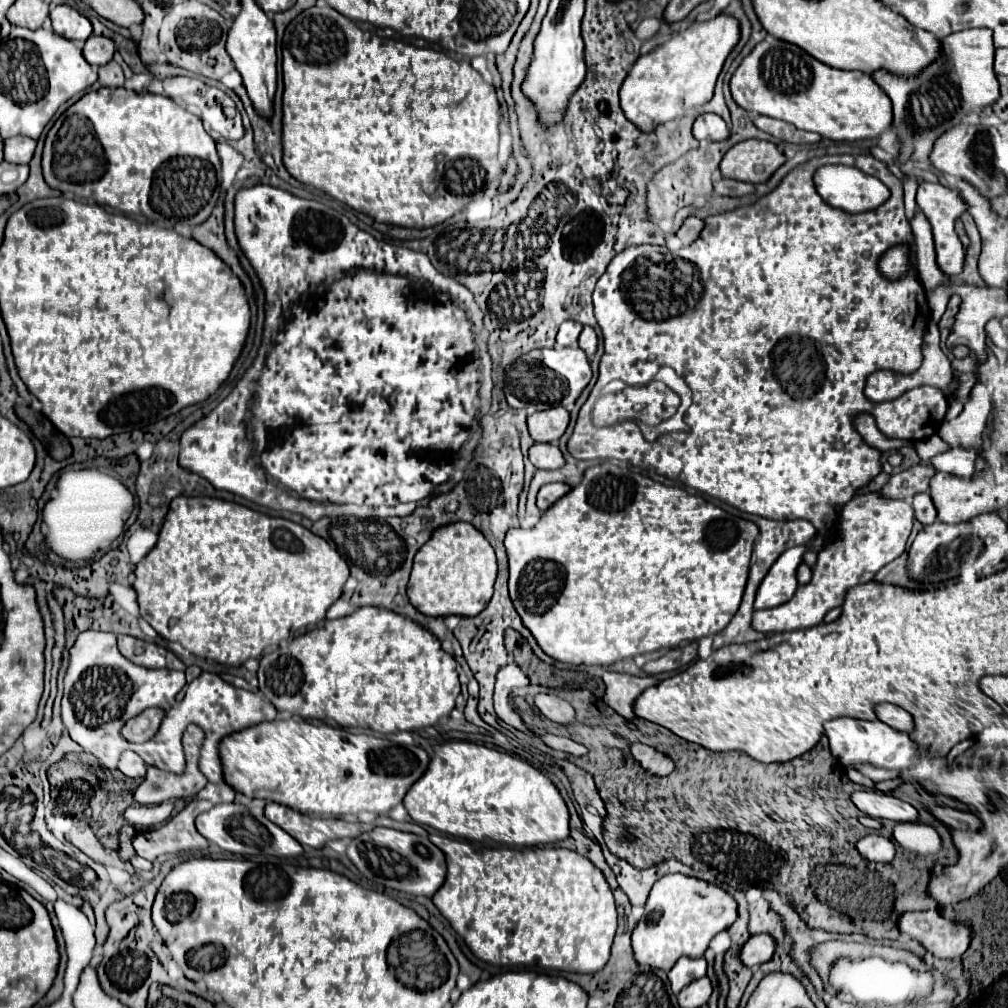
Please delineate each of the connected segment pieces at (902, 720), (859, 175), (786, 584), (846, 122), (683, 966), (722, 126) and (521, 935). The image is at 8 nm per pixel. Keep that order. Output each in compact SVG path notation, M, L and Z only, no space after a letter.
M879 703L879 705L875 705L875 713L877 713L877 717L879 717L883 723L887 723L889 727L895 727L895 729L907 731L907 733L913 731L913 719L911 719L911 715L909 715L905 709L897 707L897 705Z
M825 165L815 173L819 195L837 209L861 213L876 209L889 197L889 189L878 178L854 166Z
M805 545L787 549L773 563L773 567L765 575L763 583L759 585L757 599L755 599L755 609L771 609L771 607L783 605L795 595L795 591L797 591L795 571L797 571L799 563L803 561L805 549L807 549Z
M769 35L731 77L731 95L749 113L787 121L831 141L877 139L893 125L893 105L885 91L861 71L841 71L807 55L797 45Z
M681 957L669 971L669 983L671 983L673 993L679 993L683 987L703 977L705 973L707 973L707 961L703 957L697 957L697 959Z
M713 113L699 115L695 125L693 125L693 135L695 139L709 139L709 141L725 141L731 133L727 129L727 123Z
M431 833L429 839L439 845L447 857L447 879L435 893L433 903L451 927L465 939L475 957L499 967L539 965L543 969L575 973L597 973L605 967L617 931L617 911L609 883L587 857L571 849L555 847L489 848L445 837L441 833Z

